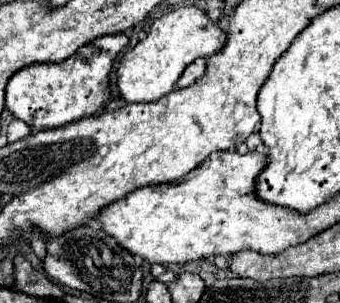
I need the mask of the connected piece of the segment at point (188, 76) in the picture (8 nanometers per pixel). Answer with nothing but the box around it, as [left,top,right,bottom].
[177,59,207,89]

